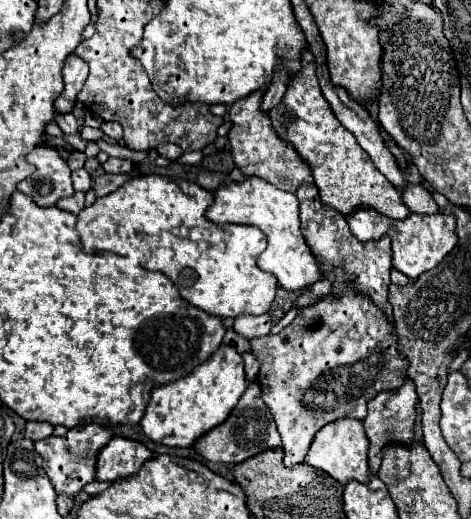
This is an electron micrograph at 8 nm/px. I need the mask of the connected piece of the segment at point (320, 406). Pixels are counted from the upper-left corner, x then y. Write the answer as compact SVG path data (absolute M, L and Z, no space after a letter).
M349 288L343 298L327 296L315 306L301 310L279 334L255 338L251 340L251 346L261 364L257 382L261 386L261 398L269 406L279 428L285 466L295 466L305 460L313 436L327 422L335 422L339 418L363 420L367 416L367 402L379 392L397 390L407 376L407 360L397 350L395 326L367 296L351 292Z

